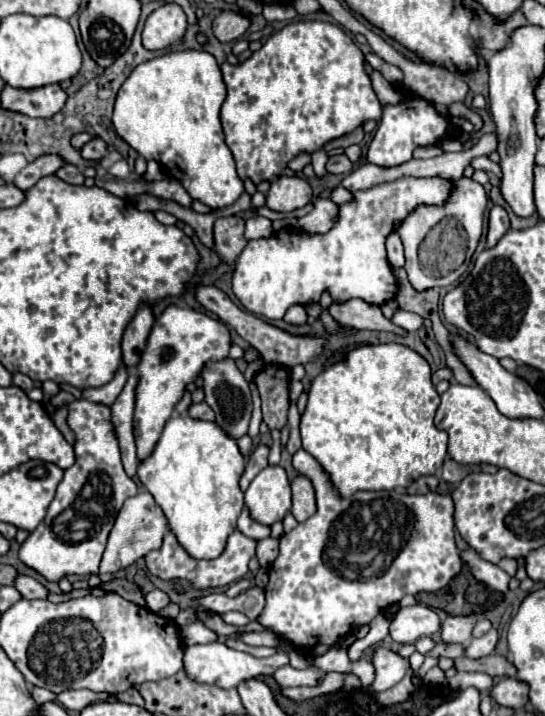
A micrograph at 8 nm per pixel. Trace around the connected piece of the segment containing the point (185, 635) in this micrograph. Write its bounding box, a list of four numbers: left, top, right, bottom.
[177,623,217,647]

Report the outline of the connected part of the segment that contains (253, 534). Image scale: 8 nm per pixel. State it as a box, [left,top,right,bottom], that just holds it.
[237,509,269,541]

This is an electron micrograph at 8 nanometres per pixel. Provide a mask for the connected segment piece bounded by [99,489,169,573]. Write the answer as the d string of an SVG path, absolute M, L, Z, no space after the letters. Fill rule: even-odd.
M141 489L139 495L129 497L123 503L123 507L117 515L115 525L113 525L109 539L107 539L107 547L105 547L101 565L99 565L99 573L115 573L115 571L127 569L137 559L143 559L149 551L159 549L163 543L163 531L167 533L169 527L167 527L167 519L163 515L161 507L153 501L153 495L149 491Z

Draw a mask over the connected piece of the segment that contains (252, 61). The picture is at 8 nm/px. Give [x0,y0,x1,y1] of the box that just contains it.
[221,23,383,185]

